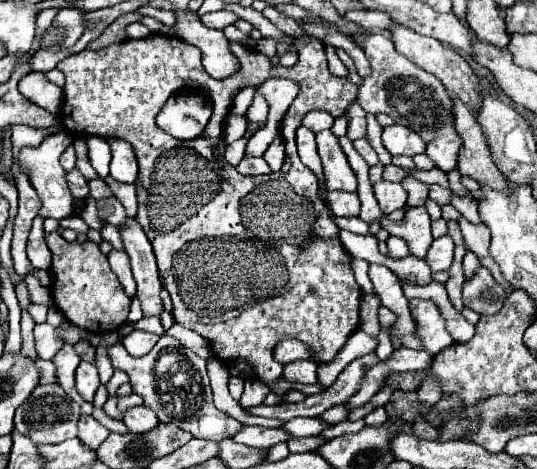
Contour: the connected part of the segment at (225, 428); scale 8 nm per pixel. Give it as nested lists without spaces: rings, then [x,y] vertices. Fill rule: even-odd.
[[[168,334],[162,336],[156,346],[142,358],[132,358],[126,348],[116,342],[108,348],[108,358],[116,370],[124,370],[128,374],[132,392],[144,398],[144,406],[152,408],[160,422],[178,424],[178,428],[190,432],[194,438],[212,442],[232,438],[232,432],[244,426],[214,406],[210,380],[206,374],[206,360],[184,348],[176,338]]]

